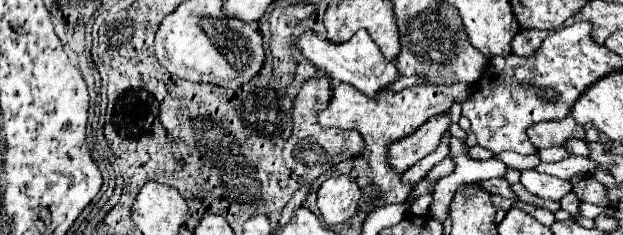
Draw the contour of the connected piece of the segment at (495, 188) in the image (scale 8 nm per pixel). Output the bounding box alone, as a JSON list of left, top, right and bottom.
[475,178,518,202]

